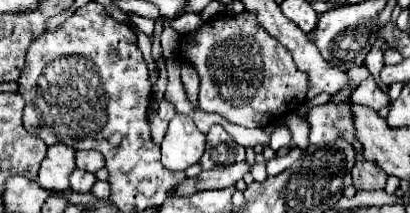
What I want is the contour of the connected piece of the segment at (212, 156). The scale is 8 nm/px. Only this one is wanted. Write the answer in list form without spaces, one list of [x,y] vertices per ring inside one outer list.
[[[213,126],[207,134],[207,148],[201,158],[203,170],[225,168],[243,160],[245,160],[245,148],[231,142],[231,136],[221,126]]]

